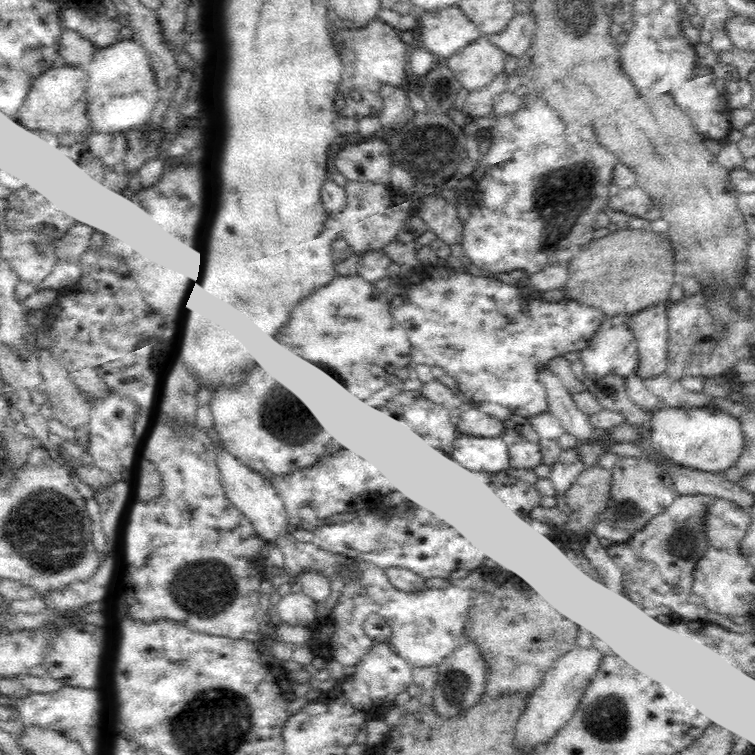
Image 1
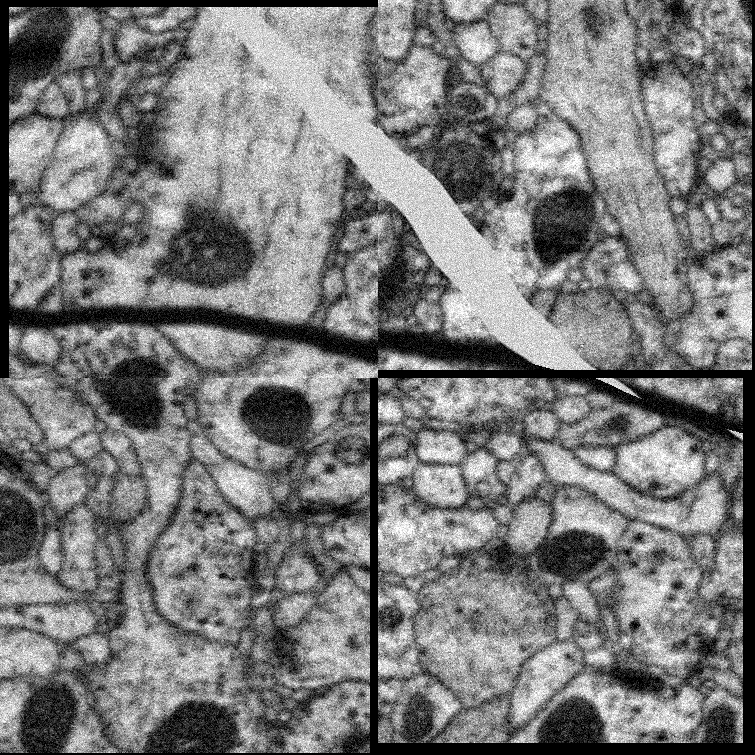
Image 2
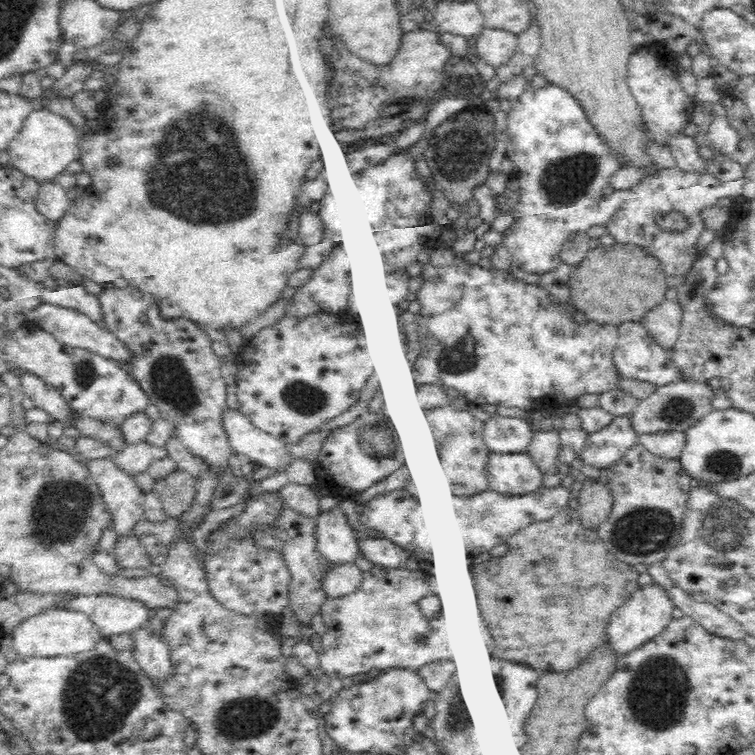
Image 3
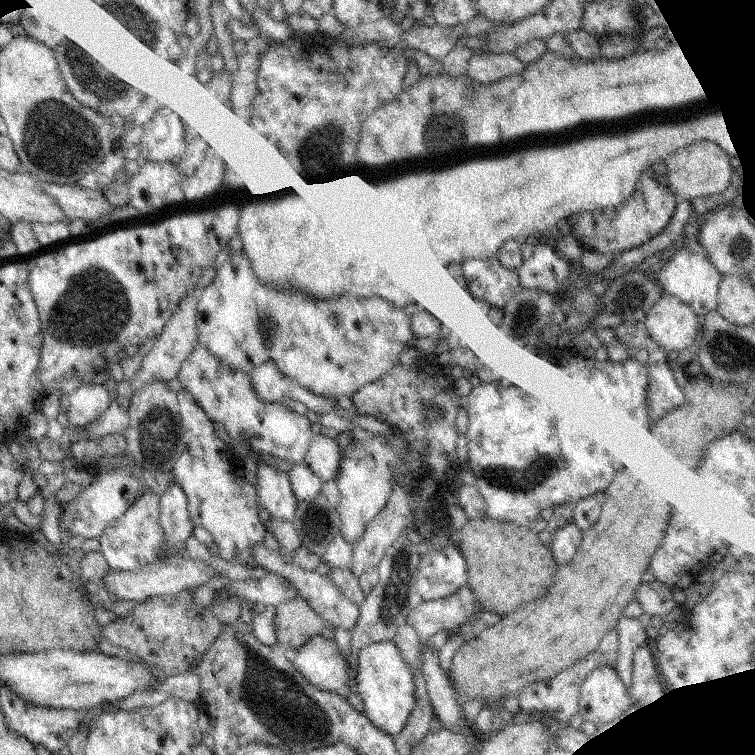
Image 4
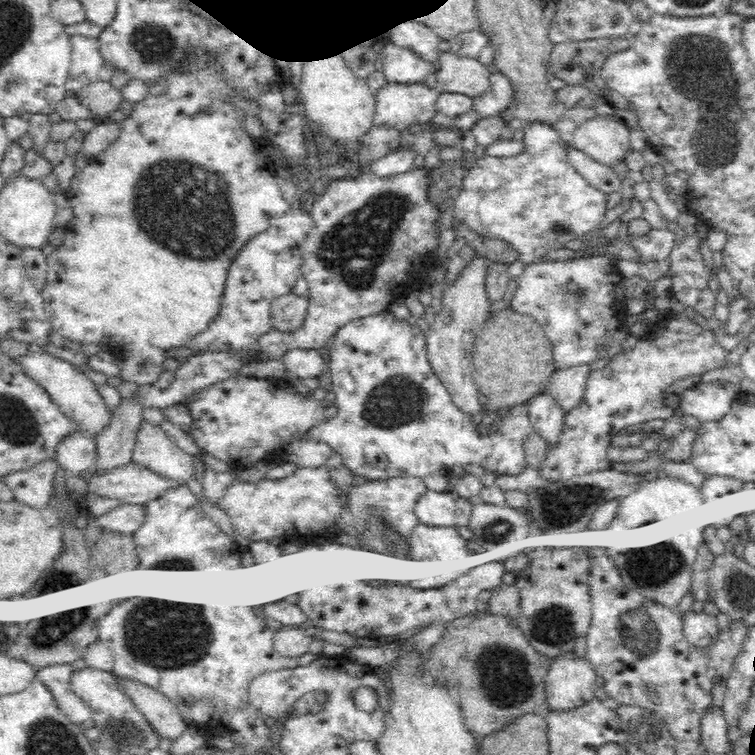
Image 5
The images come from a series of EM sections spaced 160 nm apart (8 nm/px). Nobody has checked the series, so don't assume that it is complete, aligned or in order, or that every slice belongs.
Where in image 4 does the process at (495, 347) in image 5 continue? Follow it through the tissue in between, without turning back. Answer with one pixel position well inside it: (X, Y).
(494, 551)

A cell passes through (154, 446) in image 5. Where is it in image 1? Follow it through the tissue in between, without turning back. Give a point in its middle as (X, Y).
(254, 495)

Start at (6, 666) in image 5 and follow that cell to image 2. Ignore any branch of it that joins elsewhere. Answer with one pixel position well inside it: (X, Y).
(4, 652)

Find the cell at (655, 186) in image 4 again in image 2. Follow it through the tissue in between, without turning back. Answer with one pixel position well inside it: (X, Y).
(401, 97)

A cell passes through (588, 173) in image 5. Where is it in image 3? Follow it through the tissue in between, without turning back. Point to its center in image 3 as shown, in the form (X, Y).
(685, 152)

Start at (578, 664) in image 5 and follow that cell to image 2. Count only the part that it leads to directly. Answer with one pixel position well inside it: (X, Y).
(548, 671)

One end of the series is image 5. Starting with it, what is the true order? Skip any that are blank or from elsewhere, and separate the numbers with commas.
5, 3, 2, 1, 4

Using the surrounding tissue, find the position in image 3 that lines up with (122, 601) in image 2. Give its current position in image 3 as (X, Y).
(166, 586)

